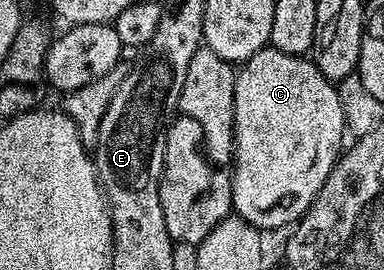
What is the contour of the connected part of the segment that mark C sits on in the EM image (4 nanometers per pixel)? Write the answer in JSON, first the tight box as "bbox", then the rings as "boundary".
{"bbox":[232,48,347,231],"boundary":[[[267,48],[256,52],[251,58],[237,67],[234,75],[234,161],[232,163],[232,207],[233,213],[258,227],[259,231],[278,230],[281,226],[289,227],[297,223],[306,210],[314,202],[315,196],[320,192],[324,180],[330,174],[330,169],[340,157],[338,149],[342,146],[342,134],[347,133],[344,112],[340,108],[340,96],[335,83],[331,82],[318,71],[317,66],[309,57],[280,52],[273,48]]]}

